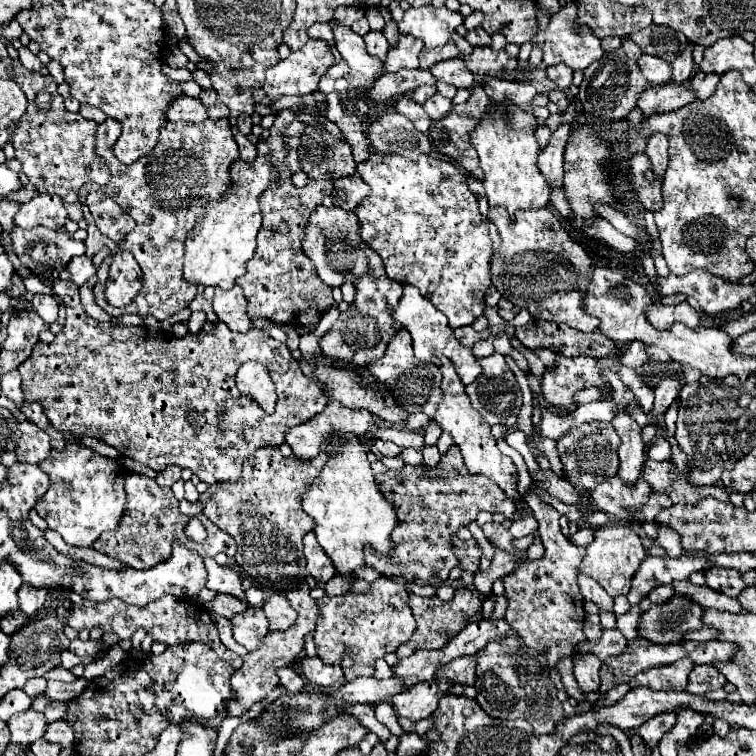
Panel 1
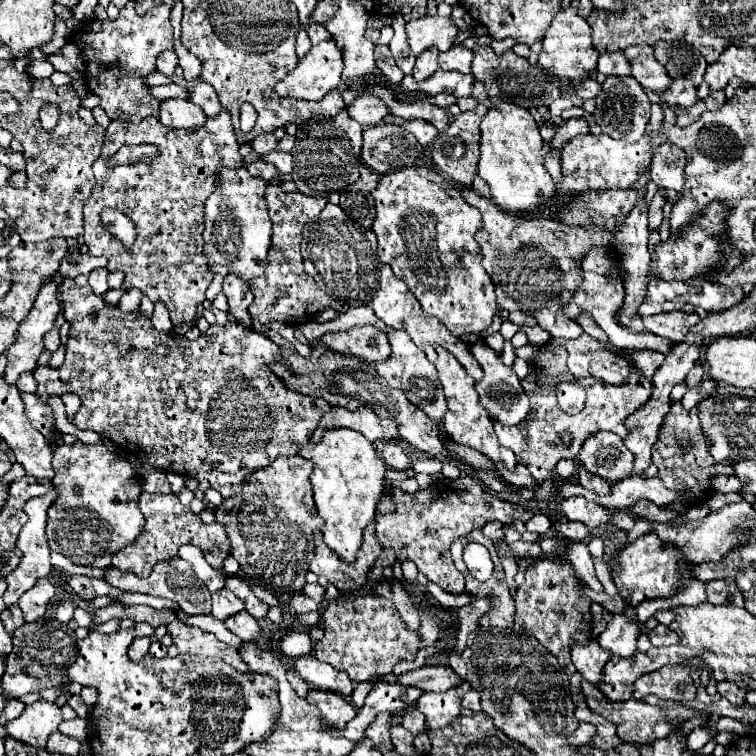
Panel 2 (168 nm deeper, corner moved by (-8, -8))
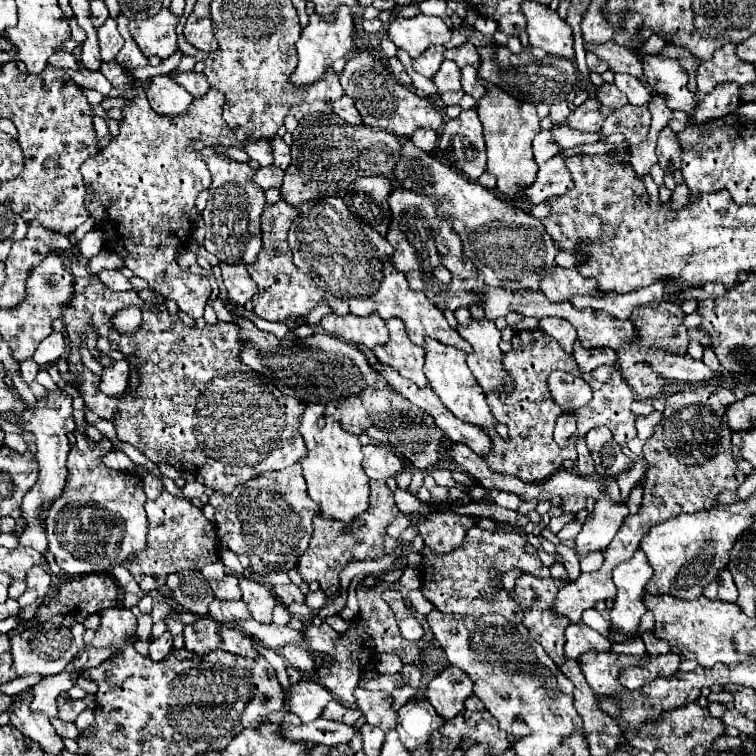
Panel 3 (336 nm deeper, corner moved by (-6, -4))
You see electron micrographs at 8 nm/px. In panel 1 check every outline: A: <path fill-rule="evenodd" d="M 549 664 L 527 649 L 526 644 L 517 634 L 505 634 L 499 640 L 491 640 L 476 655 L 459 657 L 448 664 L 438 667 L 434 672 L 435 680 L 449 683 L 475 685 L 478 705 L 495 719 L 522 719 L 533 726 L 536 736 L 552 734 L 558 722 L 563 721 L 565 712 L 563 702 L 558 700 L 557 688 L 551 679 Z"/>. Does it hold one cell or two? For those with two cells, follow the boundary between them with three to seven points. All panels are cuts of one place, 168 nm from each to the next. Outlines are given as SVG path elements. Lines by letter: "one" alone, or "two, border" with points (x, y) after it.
A: two, border (475, 655), (474, 670), (475, 684)

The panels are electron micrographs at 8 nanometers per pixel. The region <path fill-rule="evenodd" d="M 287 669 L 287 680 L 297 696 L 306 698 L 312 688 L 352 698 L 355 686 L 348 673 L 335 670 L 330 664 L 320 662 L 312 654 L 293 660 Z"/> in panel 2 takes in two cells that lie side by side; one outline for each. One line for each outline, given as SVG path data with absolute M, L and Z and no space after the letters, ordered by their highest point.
M308 654L294 659L291 666L295 669L295 673L313 689L352 698L355 686L350 681L348 673L335 670L330 664L320 662L314 655Z
M288 667L287 669L287 680L292 685L292 689L296 692L297 696L301 698L306 698L308 691L312 689L307 682L303 681L302 677L299 677L299 675L295 673L295 669L292 667Z

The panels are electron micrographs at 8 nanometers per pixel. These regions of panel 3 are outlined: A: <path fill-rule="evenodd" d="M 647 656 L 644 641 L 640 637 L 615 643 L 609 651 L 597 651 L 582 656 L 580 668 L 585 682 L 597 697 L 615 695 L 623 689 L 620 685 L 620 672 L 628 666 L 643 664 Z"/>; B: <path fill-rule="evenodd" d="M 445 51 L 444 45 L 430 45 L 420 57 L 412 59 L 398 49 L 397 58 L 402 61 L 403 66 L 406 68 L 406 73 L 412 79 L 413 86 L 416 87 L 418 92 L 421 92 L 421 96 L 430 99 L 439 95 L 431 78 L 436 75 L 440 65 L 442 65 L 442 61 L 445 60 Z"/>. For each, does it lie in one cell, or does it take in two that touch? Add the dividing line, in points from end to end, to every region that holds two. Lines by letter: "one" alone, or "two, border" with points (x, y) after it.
A: two, border (613, 648), (618, 653), (636, 654), (642, 658)
B: two, border (413, 59), (412, 67), (430, 79)

